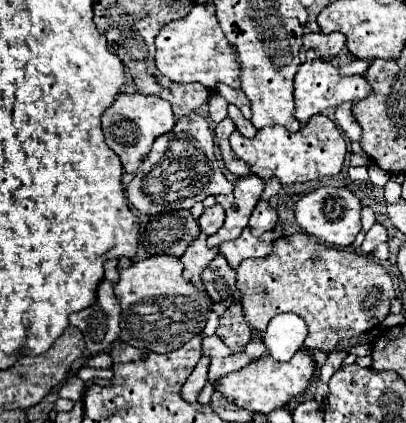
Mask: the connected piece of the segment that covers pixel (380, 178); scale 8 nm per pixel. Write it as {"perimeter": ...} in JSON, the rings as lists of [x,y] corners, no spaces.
{"perimeter":[[[372,164],[372,166],[368,168],[368,172],[370,172],[370,180],[372,180],[372,184],[376,184],[376,186],[380,186],[380,188],[384,188],[386,182],[390,180],[390,174],[384,172],[384,170],[380,170],[376,164]]]}

